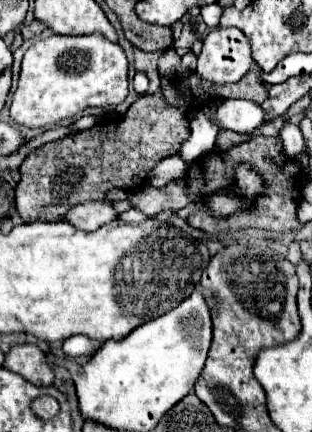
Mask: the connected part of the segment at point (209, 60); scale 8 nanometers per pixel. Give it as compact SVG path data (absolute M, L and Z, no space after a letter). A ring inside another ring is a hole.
M216 28L204 40L204 48L198 58L196 74L202 80L202 90L208 94L214 86L238 82L252 70L252 66L254 66L254 58L252 58L250 42L244 36L244 32L240 32L238 28Z

